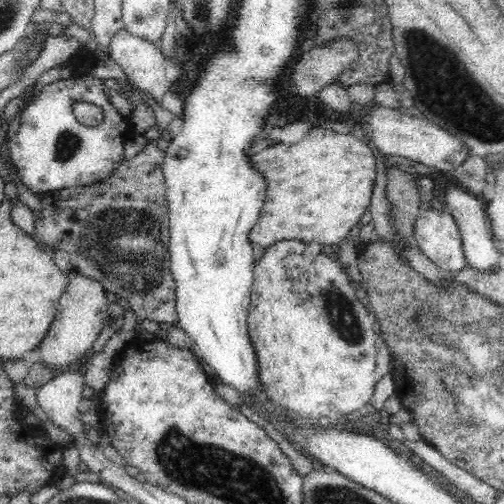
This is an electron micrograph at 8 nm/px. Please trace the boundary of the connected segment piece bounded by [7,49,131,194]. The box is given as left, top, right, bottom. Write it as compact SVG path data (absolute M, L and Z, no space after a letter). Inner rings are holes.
M82 49L69 60L74 74L62 82L48 84L33 95L19 114L19 128L9 137L7 156L24 186L33 193L51 193L62 189L100 184L111 176L123 161L125 142L131 134L129 122L112 107L106 97L103 80L90 74L95 66L94 53ZM72 102L92 102L104 110L104 122L86 127L72 113Z

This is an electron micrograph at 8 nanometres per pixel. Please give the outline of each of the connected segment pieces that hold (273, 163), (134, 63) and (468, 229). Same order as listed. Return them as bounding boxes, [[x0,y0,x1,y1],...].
[[247,128,376,252],[109,29,172,107],[446,185,501,273]]

